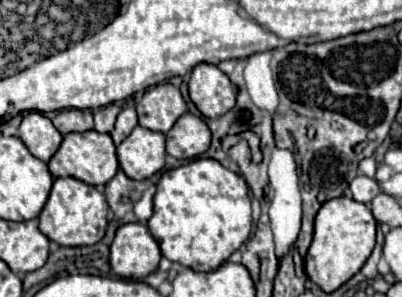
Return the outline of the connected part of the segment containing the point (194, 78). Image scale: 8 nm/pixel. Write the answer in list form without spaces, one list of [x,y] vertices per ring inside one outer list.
[[[199,63],[191,71],[189,97],[205,117],[221,117],[235,105],[229,77],[211,63]]]

